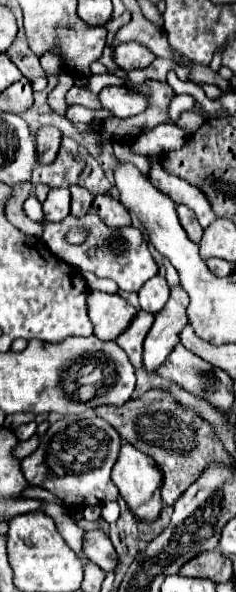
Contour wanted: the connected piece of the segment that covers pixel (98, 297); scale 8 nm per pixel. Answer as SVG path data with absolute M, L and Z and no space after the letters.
M89 291L89 319L93 333L103 341L117 339L135 319L137 309L123 297L101 291Z

